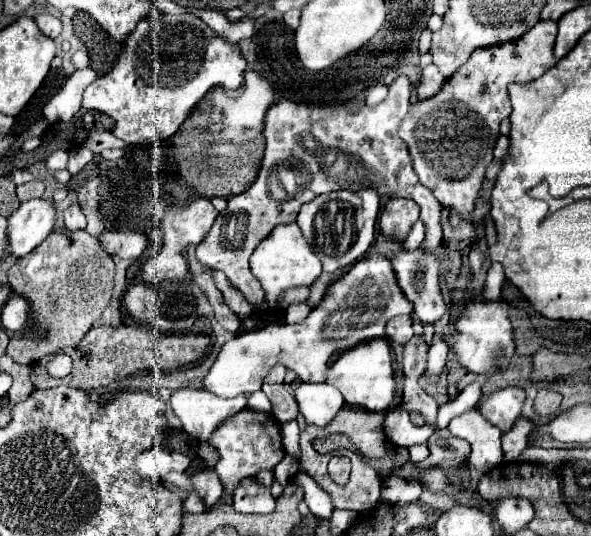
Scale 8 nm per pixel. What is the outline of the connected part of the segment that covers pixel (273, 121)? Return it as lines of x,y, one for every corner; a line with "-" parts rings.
406,76
396,78
390,84
390,94
388,98
378,104
376,108
364,106
360,112
350,114
344,110
344,106
306,106
306,104
296,104
290,100
280,100
276,102
266,116
266,124
264,124
264,138
266,138
266,152
262,158
262,168
258,172
258,178
254,180
254,184
244,190
238,196
232,196
228,200
228,208
224,212
220,212
220,216
216,218
212,230
206,234
206,238
196,246
196,256
202,264
222,270
228,276
230,286
234,286
236,290
240,290
244,294
244,298
252,304
252,306
262,306
264,300
264,290
260,286
260,282
252,276
248,260
252,256
252,252
256,250
256,246
278,226
278,224
290,224
296,222
296,216
300,212
300,206
310,202
314,196
320,196
320,176
316,178
314,170
310,174
310,156
326,156
326,152
330,150
338,150
342,154
348,156
356,156
362,166
366,168
366,174
374,178
374,186
378,188
378,192
382,196
402,196
402,198
410,198
420,206
420,218
426,224
426,238
420,244
420,248
424,248
426,252
436,250
442,246
442,226
440,226
440,212
442,206
436,200
436,196
432,194
432,190
428,190
424,184
420,184
418,176
414,174
412,168
412,158
408,154
408,148
404,144
404,140
398,136
398,126
404,118
404,114
408,112
410,106
410,96
412,96
412,82

